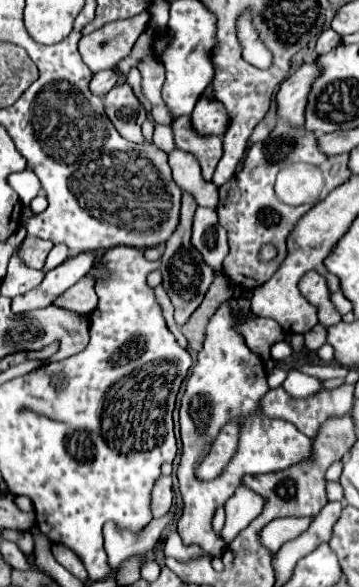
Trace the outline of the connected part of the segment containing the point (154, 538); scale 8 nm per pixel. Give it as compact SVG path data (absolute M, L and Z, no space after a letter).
M176 510L169 512L165 518L151 520L149 526L145 526L141 532L127 532L121 530L115 522L107 522L103 526L103 536L105 536L105 550L109 556L109 564L117 568L123 560L139 554L147 554L149 550L155 548L155 544L161 538L163 528L167 522L177 515Z

